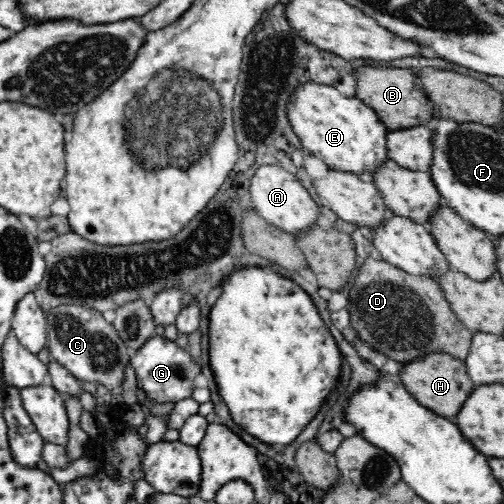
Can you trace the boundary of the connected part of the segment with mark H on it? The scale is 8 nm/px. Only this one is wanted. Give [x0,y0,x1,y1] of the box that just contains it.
[399,351,475,419]

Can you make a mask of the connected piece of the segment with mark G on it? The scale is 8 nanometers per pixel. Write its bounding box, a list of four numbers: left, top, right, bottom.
[131,336,201,404]

